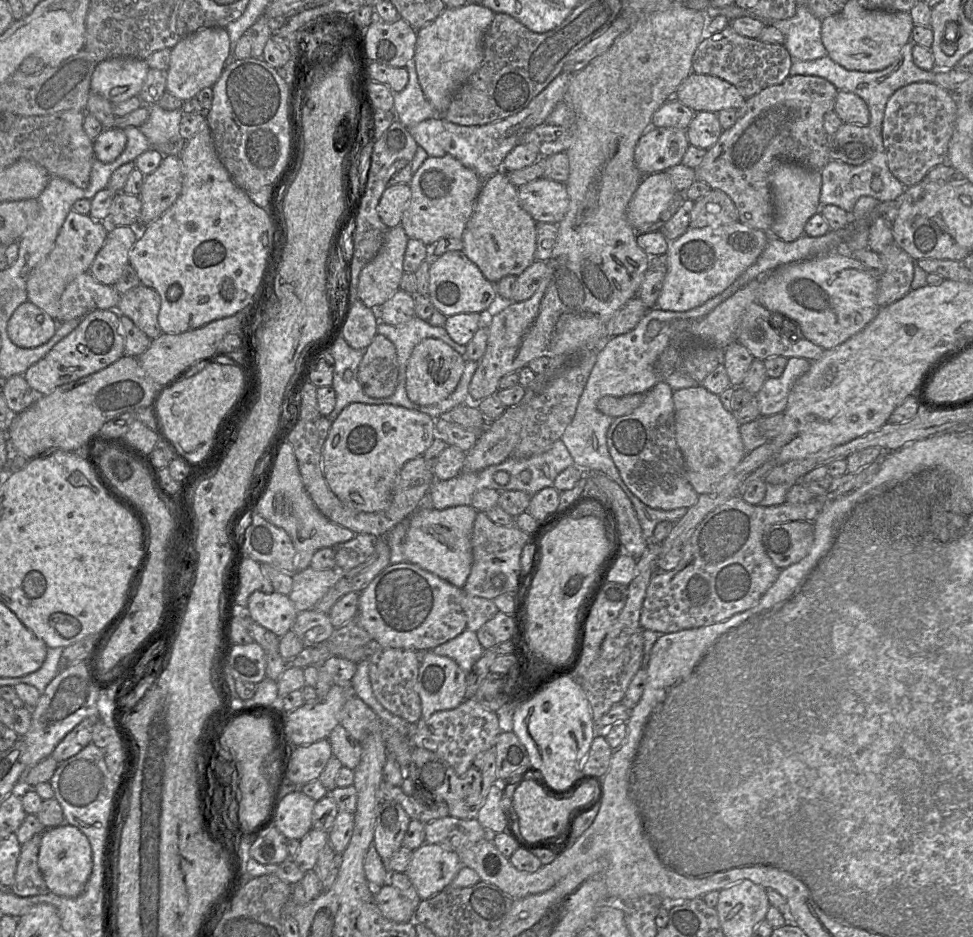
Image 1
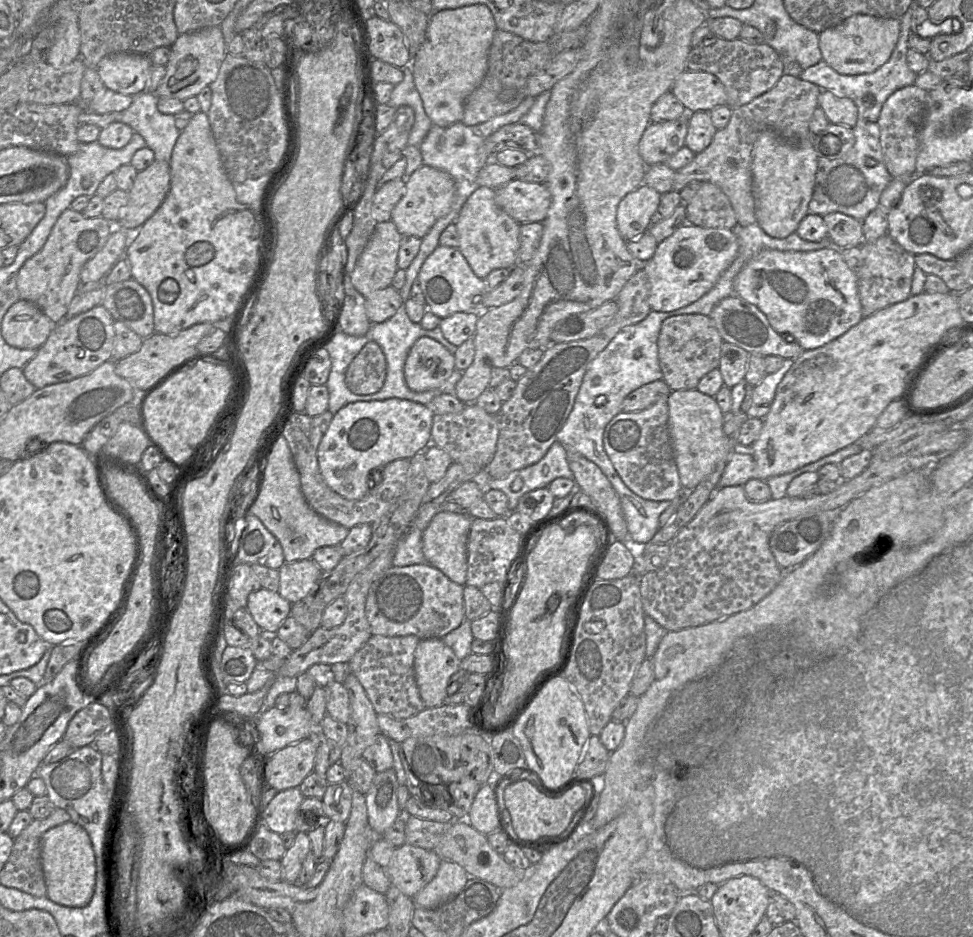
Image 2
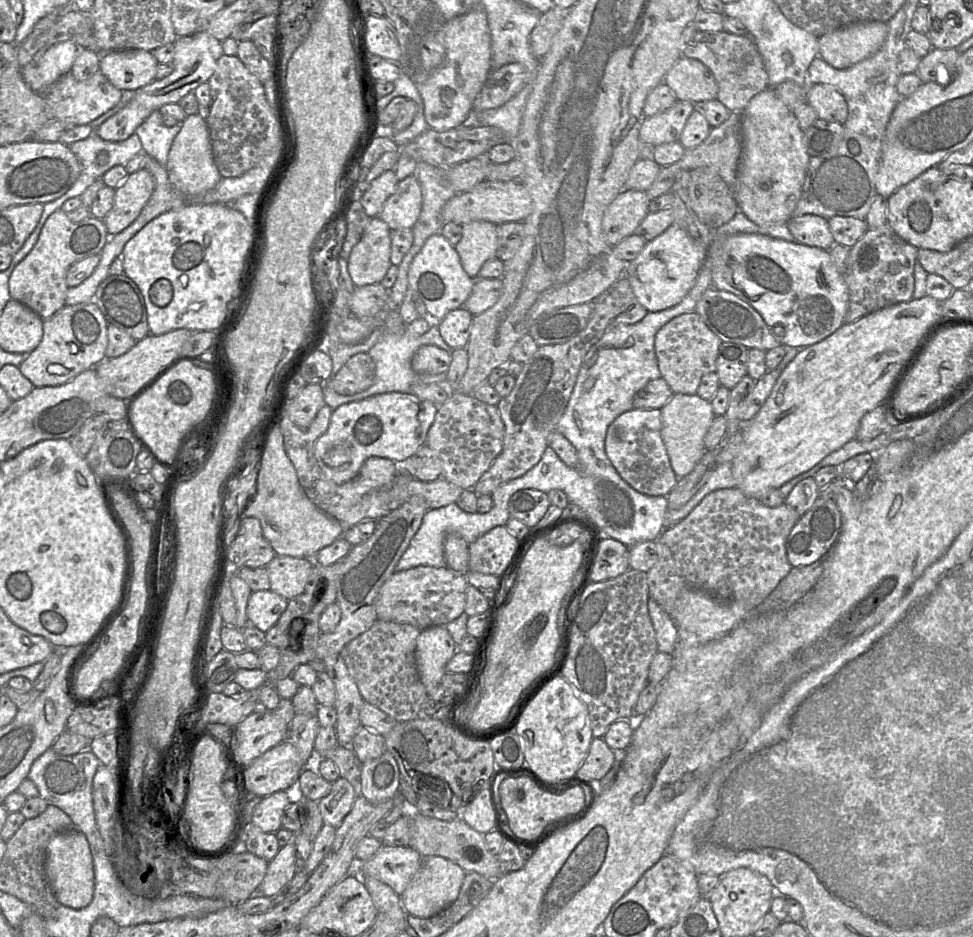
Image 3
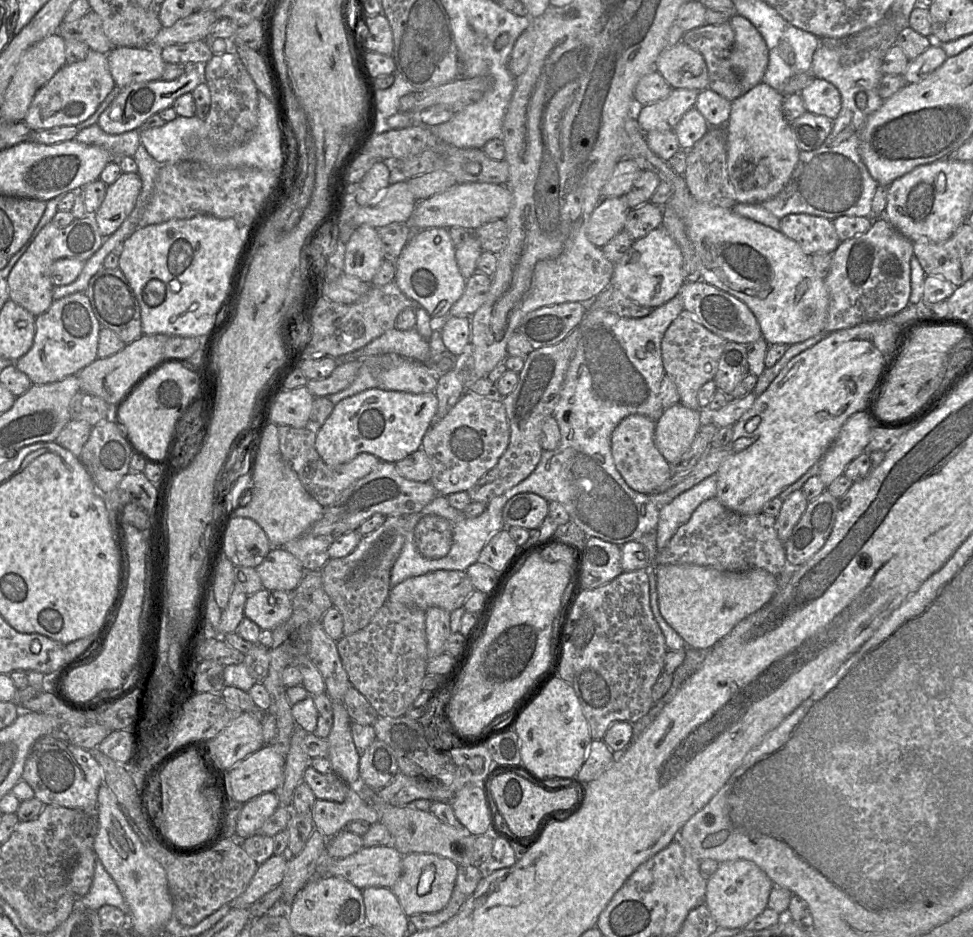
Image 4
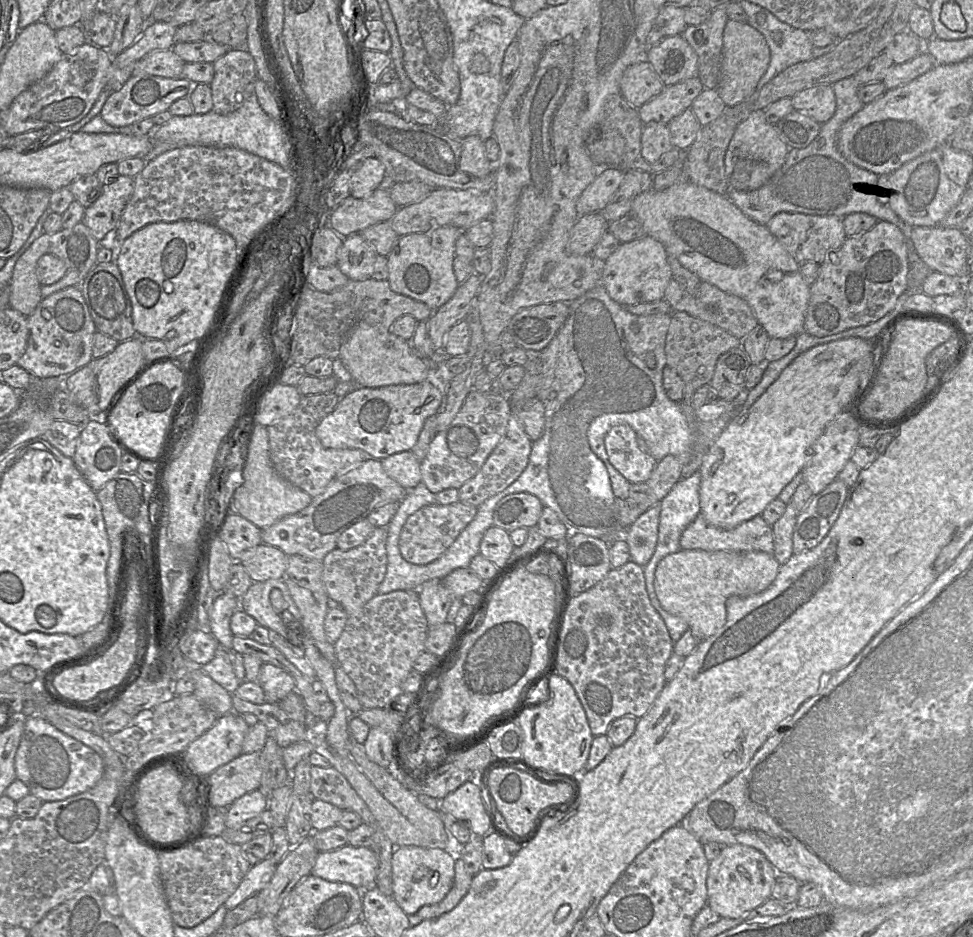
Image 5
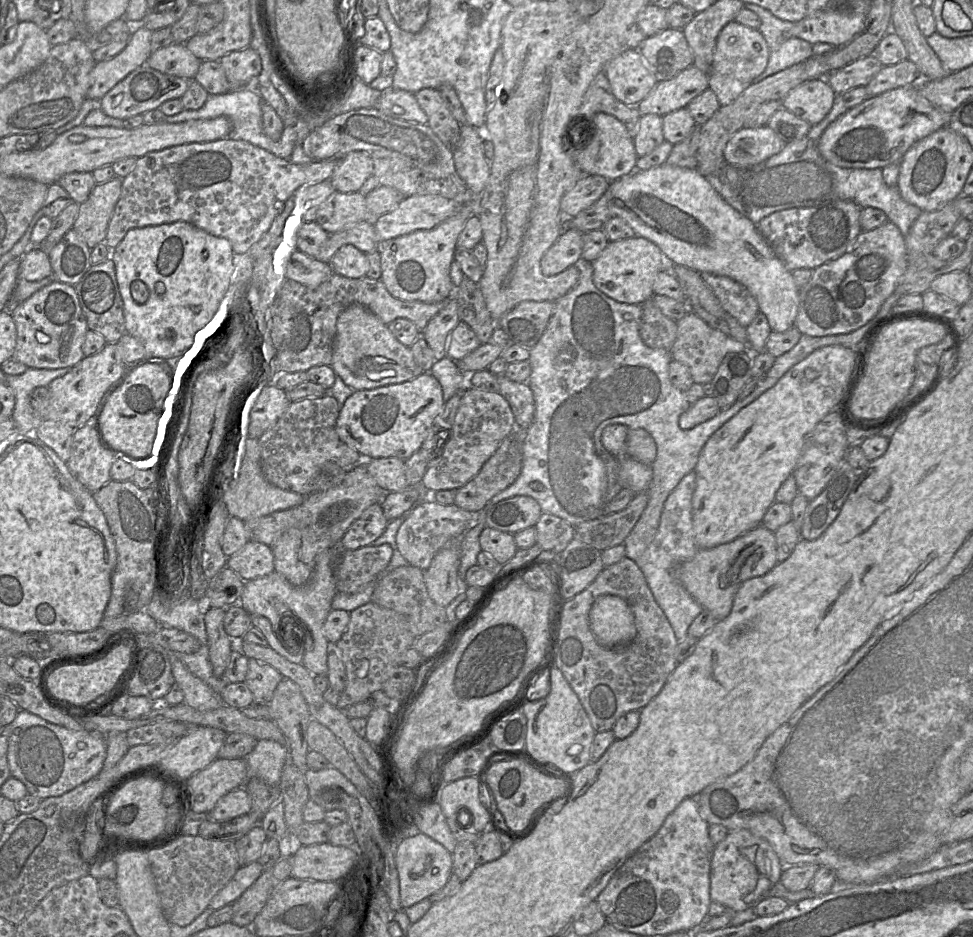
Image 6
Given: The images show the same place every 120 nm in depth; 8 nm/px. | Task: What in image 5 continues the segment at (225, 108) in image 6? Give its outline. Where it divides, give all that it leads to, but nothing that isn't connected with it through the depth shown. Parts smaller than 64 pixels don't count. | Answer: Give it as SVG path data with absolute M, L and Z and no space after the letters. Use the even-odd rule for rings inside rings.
M253 91L242 106L226 115L210 111L206 114L172 116L152 132L152 149L148 158L185 146L207 146L215 148L233 147L244 150L289 170L292 162L292 135L290 130L278 120L272 119L259 105Z

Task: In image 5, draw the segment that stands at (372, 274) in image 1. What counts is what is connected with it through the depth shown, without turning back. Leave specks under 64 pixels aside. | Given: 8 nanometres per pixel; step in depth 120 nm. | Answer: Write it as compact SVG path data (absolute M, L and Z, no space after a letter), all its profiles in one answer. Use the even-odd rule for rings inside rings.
M360 233L343 237L343 243L337 252L336 266L349 280L371 278L377 252Z

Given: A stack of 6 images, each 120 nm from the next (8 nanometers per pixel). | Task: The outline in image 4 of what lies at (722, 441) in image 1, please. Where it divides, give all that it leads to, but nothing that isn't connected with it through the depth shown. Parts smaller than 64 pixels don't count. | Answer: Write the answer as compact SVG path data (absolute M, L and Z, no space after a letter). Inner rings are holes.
M681 402L665 409L656 421L654 443L666 461L672 466L677 465L687 452L704 423L704 413L701 410L692 410Z

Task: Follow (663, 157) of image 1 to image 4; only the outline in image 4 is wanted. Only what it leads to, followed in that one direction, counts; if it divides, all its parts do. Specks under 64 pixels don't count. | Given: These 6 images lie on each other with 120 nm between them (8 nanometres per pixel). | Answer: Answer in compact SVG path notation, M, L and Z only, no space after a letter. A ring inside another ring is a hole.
M687 88L672 89L664 99L637 107L637 121L644 132L674 131L682 116L695 107L699 91Z

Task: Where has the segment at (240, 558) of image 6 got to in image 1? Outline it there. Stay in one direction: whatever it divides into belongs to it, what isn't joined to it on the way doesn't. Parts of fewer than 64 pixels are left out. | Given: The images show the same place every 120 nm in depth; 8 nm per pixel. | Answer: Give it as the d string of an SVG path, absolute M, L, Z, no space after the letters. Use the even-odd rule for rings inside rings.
M307 567L292 575L292 591L288 595L297 612L313 609L328 590L339 580L341 573L338 568L332 570L315 570Z

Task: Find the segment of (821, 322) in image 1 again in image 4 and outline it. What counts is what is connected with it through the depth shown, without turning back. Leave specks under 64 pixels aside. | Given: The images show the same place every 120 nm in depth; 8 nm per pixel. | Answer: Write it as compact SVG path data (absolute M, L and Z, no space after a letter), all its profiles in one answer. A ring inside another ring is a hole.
M694 201L688 212L686 218L686 229L688 237L695 248L698 266L700 268L701 273L701 280L723 291L726 291L727 293L733 295L734 297L744 302L756 316L762 331L762 336L765 338L769 345L792 345L795 343L803 342L825 331L829 307L829 293L825 286L824 279L817 274L813 266L811 255L804 253L800 245L796 241L786 237L780 231L777 231L756 221L740 216L732 209L722 208L719 206L697 201Z

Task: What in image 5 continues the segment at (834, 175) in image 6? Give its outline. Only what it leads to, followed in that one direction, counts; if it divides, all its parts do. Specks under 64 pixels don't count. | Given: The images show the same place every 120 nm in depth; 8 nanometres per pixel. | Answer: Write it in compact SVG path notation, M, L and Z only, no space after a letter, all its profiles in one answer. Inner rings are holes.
M851 76L833 84L836 96L834 115L821 124L818 136L805 148L790 148L781 168L758 189L738 191L730 188L726 196L750 219L761 225L780 212L796 212L820 216L844 216L863 212L893 223L903 232L907 252L915 252L911 240L912 226L903 221L888 204L882 204L876 196L879 175L847 160L837 146L838 133L843 124L864 107L858 96L860 84Z

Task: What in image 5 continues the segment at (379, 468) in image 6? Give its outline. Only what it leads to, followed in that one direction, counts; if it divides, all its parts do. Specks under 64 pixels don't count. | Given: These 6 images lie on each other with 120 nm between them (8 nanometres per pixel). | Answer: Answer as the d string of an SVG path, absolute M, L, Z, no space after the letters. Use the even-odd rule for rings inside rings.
M412 451L393 454L381 463L386 474L405 489L412 489L422 482L421 461Z

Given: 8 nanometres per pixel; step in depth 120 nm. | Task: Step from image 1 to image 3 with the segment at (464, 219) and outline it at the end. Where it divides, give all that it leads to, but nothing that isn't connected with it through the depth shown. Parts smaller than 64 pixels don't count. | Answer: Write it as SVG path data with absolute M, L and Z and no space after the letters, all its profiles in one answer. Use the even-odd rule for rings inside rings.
M410 175L399 181L377 216L390 230L412 228L422 208L422 192L417 179Z

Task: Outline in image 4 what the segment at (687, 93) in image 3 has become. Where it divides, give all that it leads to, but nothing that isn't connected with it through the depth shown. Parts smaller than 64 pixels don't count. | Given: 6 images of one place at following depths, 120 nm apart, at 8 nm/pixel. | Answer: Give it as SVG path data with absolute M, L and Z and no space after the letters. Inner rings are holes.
M683 41L666 47L660 53L655 63L655 70L663 76L672 89L687 88L700 92L709 86L708 69L703 56Z

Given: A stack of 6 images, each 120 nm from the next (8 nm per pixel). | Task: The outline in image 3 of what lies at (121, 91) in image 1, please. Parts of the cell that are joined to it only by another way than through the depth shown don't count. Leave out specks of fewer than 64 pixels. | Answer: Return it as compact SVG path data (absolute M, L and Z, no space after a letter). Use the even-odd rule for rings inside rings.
M143 49L113 50L100 55L100 71L119 90L137 90L155 80L158 61Z

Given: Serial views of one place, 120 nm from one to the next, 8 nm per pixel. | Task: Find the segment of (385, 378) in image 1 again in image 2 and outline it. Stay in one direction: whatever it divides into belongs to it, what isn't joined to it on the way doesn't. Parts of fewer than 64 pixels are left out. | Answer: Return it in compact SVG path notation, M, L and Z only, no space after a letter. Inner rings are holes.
M369 341L354 357L345 374L348 389L356 395L377 393L384 385L387 363L381 347Z

